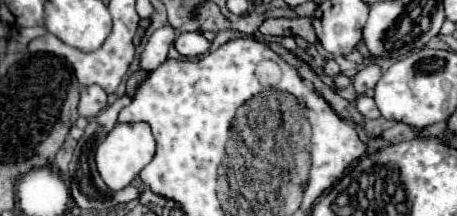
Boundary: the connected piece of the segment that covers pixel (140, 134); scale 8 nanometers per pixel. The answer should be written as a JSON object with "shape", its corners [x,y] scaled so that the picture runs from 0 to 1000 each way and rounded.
{"shape":[[[258,565],[236,611],[236,630],[214,667],[214,685],[210,685],[210,769],[214,769],[214,796],[219,796],[223,833],[232,843],[232,861],[241,861],[245,880],[267,880],[333,741],[337,704],[341,704],[341,648],[333,630],[328,574],[319,574],[319,565],[263,574]]]}

